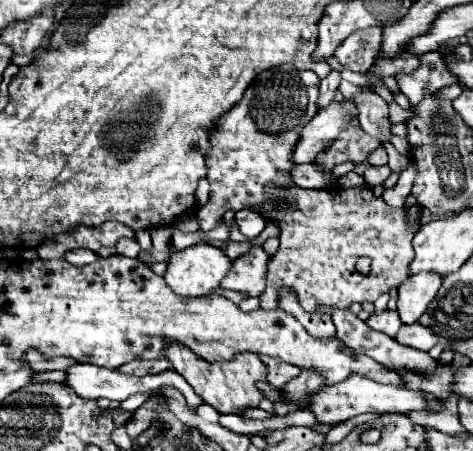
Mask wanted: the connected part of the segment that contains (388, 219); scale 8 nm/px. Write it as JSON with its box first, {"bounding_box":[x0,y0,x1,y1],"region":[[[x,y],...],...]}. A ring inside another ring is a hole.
{"bounding_box":[196,64,418,312],"region":[[[288,64],[270,68],[256,76],[256,80],[244,92],[244,98],[220,118],[216,124],[216,134],[210,136],[212,148],[208,152],[208,182],[210,182],[210,202],[196,210],[196,218],[204,232],[216,228],[222,222],[224,212],[228,210],[256,210],[270,220],[280,230],[280,248],[270,258],[266,288],[260,294],[260,306],[272,310],[278,306],[278,294],[282,288],[288,288],[298,294],[300,306],[306,312],[316,312],[318,306],[336,306],[348,308],[352,302],[374,302],[380,294],[386,294],[390,288],[398,288],[404,278],[408,278],[408,264],[414,258],[412,238],[418,226],[406,226],[406,210],[392,208],[384,202],[382,196],[374,194],[374,188],[362,184],[358,188],[320,188],[304,190],[292,182],[292,150],[300,138],[300,130],[312,120],[318,112],[318,86],[320,78],[312,70],[296,70]],[[360,256],[372,260],[370,274],[360,274],[356,262]]]}

